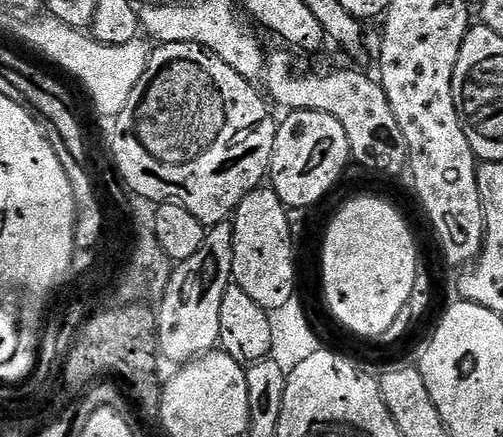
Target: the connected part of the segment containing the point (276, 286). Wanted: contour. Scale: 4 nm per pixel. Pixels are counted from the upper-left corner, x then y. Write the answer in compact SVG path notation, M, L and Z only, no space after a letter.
M270 187L250 191L240 200L232 221L234 267L232 279L258 307L275 311L296 297L296 261L292 258L294 238L288 226L288 209Z

